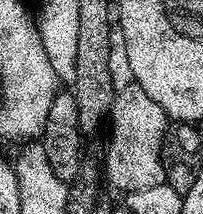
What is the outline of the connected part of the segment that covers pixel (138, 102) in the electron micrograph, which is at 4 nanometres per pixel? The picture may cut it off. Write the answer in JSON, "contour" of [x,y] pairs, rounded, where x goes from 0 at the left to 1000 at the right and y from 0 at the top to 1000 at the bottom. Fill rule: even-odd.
{"contour":[[[650,383],[567,430],[532,575],[547,621],[502,771],[517,832],[527,818],[547,864],[596,902],[640,907],[808,855],[798,668],[828,607],[828,561],[788,491],[749,472],[680,388]]]}

